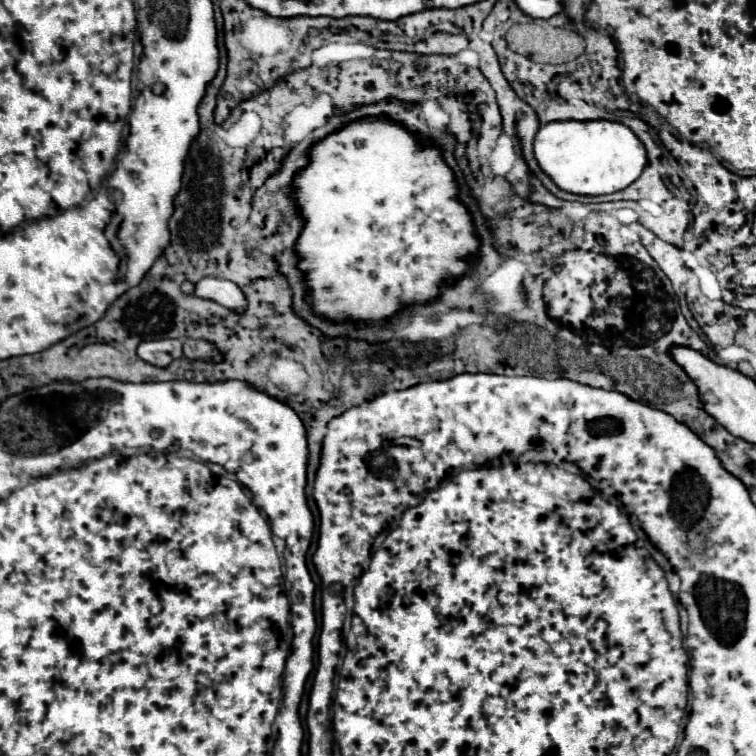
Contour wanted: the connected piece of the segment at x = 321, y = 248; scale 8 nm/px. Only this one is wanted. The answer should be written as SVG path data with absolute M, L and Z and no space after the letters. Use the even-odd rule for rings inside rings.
M368 118L368 120L352 122L334 134L328 134L322 142L318 142L316 146L310 148L310 158L312 158L310 166L304 168L294 180L294 194L298 200L298 208L302 210L302 218L306 220L306 226L298 238L296 250L300 254L300 270L304 270L306 278L308 278L308 300L312 302L312 308L316 314L326 316L334 322L356 320L358 326L380 322L380 320L396 314L400 308L404 308L408 304L430 302L432 298L438 296L438 286L446 278L458 278L468 270L464 256L474 254L478 250L478 240L474 234L470 214L456 200L458 184L454 180L452 170L442 160L442 152L438 146L418 148L416 136L412 132L408 132L404 126L400 126L388 118Z

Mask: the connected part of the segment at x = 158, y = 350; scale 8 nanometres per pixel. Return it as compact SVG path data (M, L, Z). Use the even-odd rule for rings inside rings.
M152 340L142 342L138 346L138 356L154 366L166 368L172 360L182 356L182 342L180 340Z

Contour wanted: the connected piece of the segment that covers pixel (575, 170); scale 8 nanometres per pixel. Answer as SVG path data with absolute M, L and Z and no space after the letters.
M566 120L540 126L534 138L534 158L560 190L584 196L624 190L646 166L646 150L636 134L628 126L610 120Z

